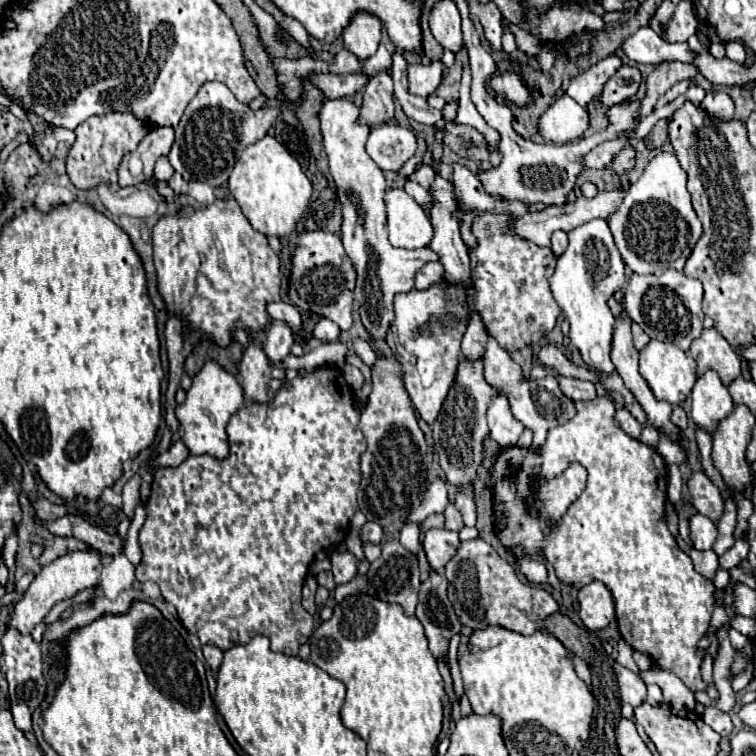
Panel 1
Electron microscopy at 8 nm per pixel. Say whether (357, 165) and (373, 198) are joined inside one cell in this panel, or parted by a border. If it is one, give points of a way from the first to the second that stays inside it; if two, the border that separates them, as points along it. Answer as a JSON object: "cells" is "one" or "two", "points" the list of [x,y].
{"cells":"one","points":[[364,183]]}

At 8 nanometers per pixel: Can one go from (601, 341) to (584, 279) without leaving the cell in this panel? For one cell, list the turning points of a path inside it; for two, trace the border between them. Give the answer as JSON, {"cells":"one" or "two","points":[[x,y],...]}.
{"cells":"one","points":[[599,336]]}

